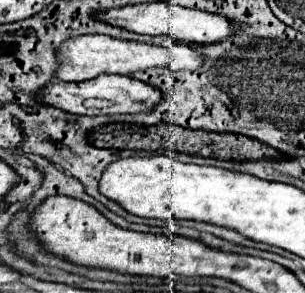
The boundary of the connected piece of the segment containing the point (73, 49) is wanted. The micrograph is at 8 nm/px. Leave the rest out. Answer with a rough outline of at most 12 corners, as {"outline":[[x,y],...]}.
{"outline":[[82,35],[58,51],[60,81],[150,67],[194,71],[202,51],[108,35]]}

